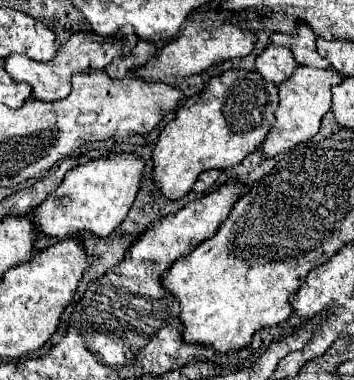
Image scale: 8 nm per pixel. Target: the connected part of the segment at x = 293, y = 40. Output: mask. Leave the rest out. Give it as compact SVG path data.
M298 24L298 34L282 34L282 32L274 32L270 36L270 44L274 46L286 46L296 64L300 66L312 66L312 68L330 68L330 62L324 60L322 56L318 56L316 52L316 34L310 32L310 28L306 24Z

